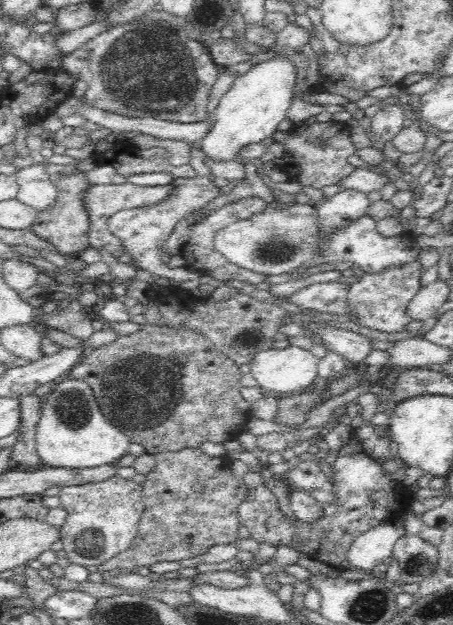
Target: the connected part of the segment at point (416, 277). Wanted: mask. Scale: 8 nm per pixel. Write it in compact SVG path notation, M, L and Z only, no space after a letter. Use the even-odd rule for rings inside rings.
M418 260L404 264L403 266L390 266L379 274L372 274L364 272L361 275L360 281L350 285L349 294L347 295L346 305L348 308L348 315L341 314L343 321L352 320L366 329L374 329L380 333L393 334L408 331L407 325L412 322L412 319L407 314L407 307L409 301L414 299L414 296L421 290L420 288L420 264Z

